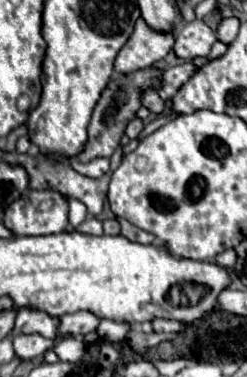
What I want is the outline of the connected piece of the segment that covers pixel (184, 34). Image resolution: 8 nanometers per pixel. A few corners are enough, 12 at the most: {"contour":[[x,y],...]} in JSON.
{"contour":[[196,19],[174,33],[174,53],[206,57],[216,33]]}

